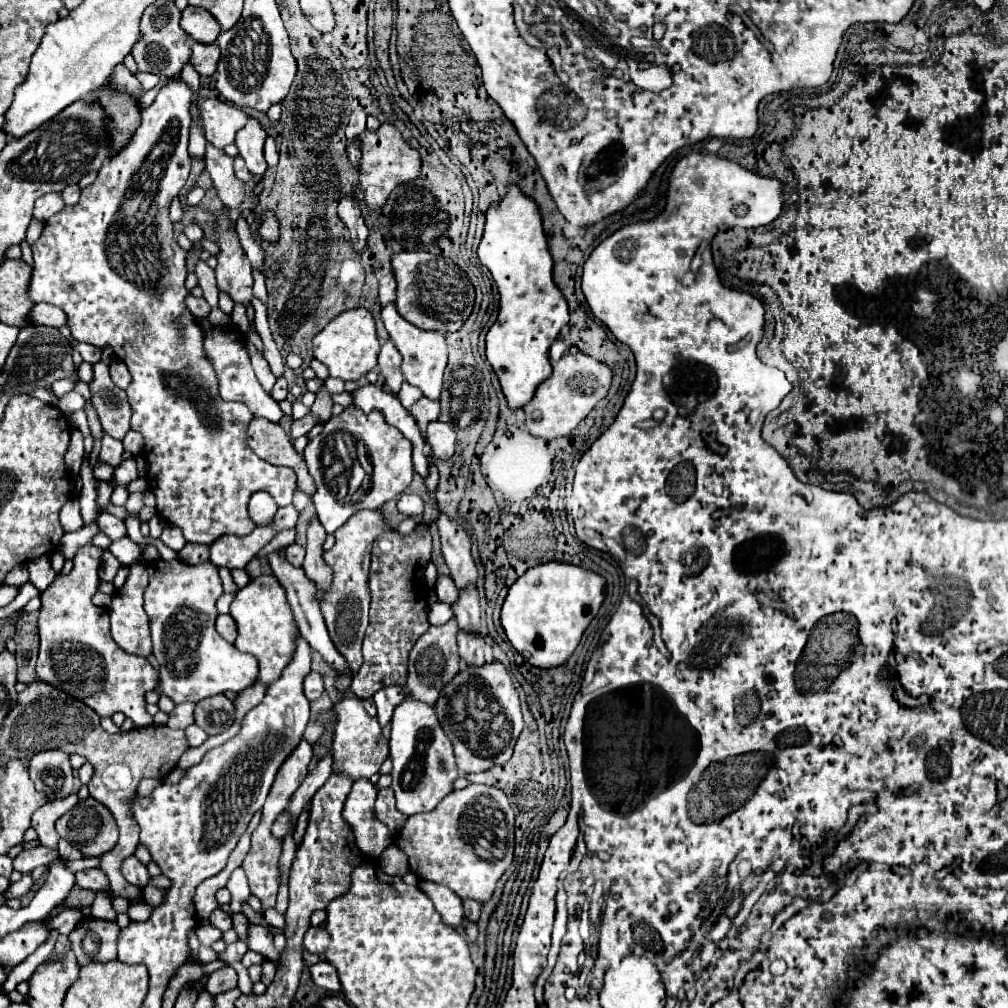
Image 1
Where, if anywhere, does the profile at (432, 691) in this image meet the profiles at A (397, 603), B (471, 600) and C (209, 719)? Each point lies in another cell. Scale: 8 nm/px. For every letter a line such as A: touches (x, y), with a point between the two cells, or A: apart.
A: touches (409, 654)
B: touches (457, 622)
C: apart

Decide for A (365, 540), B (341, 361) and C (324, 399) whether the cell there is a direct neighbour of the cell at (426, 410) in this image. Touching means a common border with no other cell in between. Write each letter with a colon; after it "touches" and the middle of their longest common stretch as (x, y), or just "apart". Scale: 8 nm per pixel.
A: apart
B: apart
C: apart

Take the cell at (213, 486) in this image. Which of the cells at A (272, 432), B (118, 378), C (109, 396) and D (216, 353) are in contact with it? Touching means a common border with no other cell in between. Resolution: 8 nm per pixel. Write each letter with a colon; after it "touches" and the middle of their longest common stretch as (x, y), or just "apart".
A: touches (264, 459)
B: touches (127, 369)
C: touches (130, 407)
D: touches (218, 381)

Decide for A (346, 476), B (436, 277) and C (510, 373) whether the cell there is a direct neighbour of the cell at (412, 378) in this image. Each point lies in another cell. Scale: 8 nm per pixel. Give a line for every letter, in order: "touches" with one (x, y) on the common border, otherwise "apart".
A: apart
B: touches (413, 323)
C: apart

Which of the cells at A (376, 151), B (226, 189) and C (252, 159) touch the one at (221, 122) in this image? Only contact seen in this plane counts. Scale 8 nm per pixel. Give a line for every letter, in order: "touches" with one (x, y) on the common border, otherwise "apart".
A: apart
B: touches (216, 145)
C: touches (240, 129)

